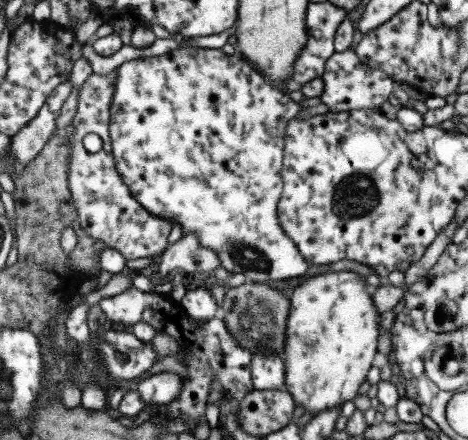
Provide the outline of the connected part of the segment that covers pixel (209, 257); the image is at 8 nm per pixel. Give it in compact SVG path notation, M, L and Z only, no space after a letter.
M183 235L173 245L164 249L158 262L158 272L149 279L153 283L162 283L163 277L173 269L189 274L197 271L211 273L219 267L222 267L222 261L214 249L201 247L197 235Z

